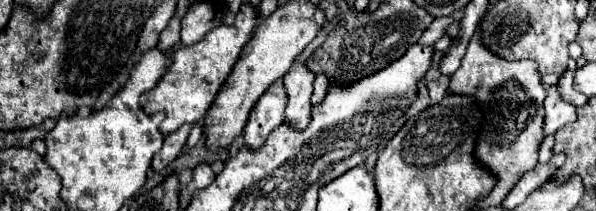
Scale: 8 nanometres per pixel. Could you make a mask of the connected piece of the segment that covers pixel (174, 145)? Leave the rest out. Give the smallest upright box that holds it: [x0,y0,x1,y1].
[153,124,191,170]

